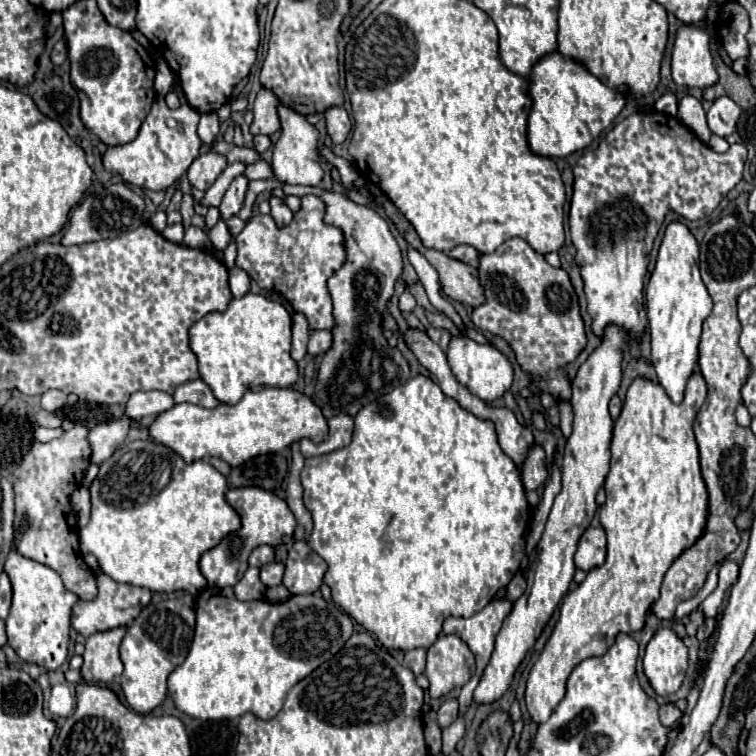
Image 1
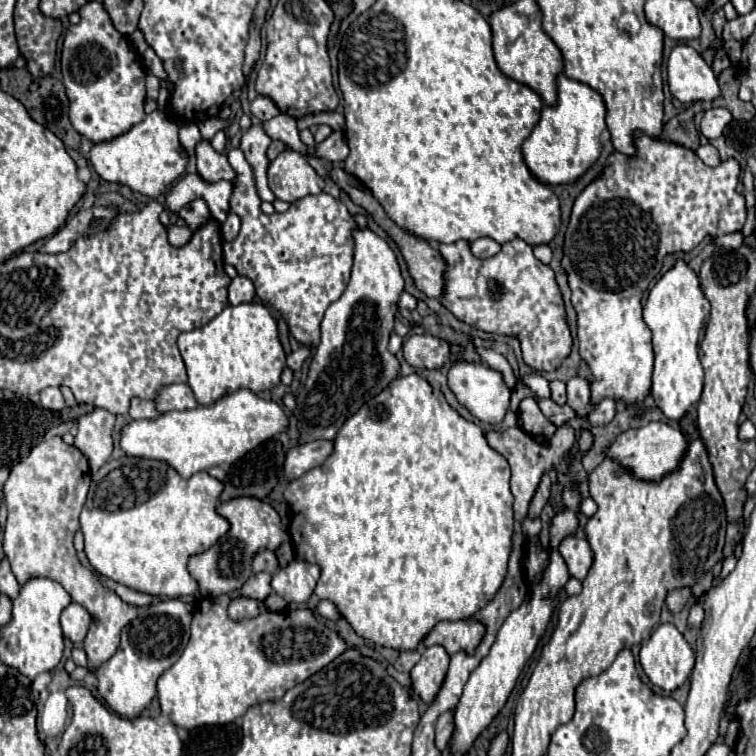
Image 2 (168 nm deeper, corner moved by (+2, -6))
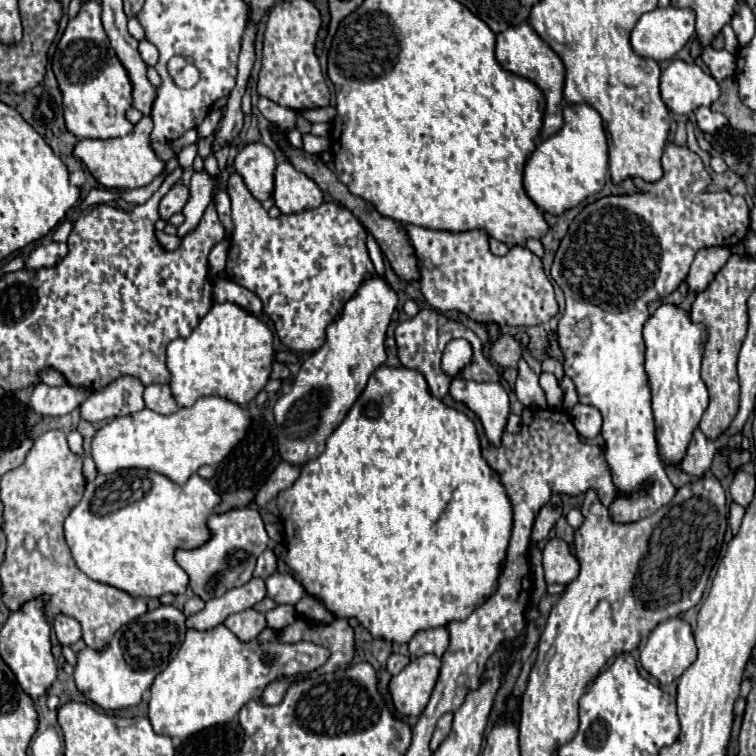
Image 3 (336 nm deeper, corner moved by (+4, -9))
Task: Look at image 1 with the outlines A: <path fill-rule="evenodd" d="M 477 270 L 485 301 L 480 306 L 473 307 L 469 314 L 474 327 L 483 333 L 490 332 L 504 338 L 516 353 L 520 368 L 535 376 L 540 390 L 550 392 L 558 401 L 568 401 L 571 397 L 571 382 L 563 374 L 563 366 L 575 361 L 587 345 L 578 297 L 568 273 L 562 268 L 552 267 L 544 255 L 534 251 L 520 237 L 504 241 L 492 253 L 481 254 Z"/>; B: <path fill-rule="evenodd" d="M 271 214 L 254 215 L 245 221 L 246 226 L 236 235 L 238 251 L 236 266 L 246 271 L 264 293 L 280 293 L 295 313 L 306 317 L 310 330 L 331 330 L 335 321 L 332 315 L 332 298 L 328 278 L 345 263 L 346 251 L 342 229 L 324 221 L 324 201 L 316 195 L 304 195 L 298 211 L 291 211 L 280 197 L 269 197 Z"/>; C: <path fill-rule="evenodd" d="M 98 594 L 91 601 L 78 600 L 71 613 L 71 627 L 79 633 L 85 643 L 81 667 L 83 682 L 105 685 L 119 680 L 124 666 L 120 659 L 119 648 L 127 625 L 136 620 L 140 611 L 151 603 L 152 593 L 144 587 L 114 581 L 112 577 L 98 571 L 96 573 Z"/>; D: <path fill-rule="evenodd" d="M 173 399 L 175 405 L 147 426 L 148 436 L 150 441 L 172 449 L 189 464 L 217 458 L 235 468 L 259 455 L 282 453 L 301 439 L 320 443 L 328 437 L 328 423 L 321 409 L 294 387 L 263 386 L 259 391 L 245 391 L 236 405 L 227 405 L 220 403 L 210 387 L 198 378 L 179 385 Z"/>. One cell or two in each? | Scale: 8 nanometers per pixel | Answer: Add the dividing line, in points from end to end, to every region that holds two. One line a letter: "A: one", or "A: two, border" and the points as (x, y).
A: one
B: two, border (293, 212), (291, 219), (282, 225), (279, 225), (271, 217), (271, 214)
C: two, border (126, 626), (115, 626), (106, 630), (100, 630), (83, 639)
D: two, border (219, 403), (210, 407), (200, 406), (192, 402), (175, 404)

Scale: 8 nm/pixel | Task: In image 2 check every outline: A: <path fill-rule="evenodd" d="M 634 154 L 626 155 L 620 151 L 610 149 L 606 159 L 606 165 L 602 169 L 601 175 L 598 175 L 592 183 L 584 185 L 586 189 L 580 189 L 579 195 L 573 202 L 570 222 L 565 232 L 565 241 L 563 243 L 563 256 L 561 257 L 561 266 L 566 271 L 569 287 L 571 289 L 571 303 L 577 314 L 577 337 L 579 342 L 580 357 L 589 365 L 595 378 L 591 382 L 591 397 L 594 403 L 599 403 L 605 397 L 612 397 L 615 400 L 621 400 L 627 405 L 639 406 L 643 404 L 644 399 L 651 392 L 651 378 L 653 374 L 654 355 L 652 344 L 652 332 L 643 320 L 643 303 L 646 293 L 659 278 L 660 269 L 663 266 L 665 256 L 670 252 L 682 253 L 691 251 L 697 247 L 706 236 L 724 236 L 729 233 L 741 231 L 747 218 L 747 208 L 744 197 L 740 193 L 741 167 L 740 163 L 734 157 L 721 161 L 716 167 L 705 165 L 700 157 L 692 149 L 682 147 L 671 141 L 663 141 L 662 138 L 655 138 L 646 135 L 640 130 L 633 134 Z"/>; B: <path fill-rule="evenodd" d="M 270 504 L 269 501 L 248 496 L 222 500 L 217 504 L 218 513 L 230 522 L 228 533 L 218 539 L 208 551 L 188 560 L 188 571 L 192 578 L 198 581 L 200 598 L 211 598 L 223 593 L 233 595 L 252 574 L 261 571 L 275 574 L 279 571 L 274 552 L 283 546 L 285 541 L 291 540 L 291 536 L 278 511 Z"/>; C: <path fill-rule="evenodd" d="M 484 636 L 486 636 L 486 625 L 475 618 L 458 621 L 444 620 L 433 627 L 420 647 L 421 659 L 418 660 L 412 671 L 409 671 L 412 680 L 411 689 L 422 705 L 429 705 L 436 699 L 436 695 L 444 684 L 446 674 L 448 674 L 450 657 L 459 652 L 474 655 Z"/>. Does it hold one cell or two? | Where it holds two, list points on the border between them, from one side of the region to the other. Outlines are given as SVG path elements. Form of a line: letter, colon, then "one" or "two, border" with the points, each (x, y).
A: one
B: two, border (273, 552), (269, 549), (260, 549), (252, 557), (251, 571), (253, 573)
C: two, border (422, 647), (440, 644), (450, 656)

